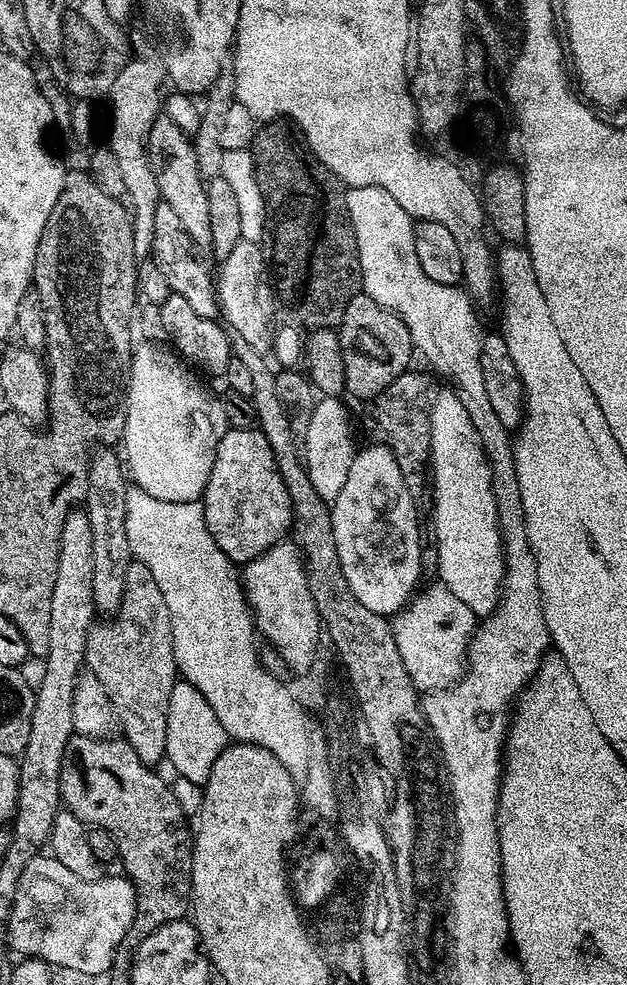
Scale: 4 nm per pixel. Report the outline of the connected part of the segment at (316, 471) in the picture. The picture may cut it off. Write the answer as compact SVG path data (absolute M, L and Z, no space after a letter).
M321 397L310 422L304 425L304 436L302 432L302 458L310 475L310 482L313 483L314 490L329 504L336 500L338 491L342 490L358 451L350 414L342 400L339 397Z

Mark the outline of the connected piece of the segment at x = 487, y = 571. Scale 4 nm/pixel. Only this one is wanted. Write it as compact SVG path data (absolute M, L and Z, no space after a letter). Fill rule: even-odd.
M454 390L447 391L437 391L433 395L430 410L430 515L436 527L436 568L440 571L439 583L448 588L450 594L455 594L472 611L473 617L483 618L492 615L492 611L500 604L500 593L504 590L504 533L500 531L492 471L484 453L482 438L478 438L478 430L474 430L474 422L470 422L466 406L458 402L458 394Z

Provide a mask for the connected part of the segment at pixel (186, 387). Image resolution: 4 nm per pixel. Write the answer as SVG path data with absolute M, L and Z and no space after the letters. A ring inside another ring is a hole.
M137 343L132 349L132 370L128 373L128 413L124 419L124 435L122 437L124 452L122 451L122 456L126 461L126 468L130 473L131 483L135 487L146 490L146 494L150 494L150 498L158 498L162 502L190 502L191 500L200 500L203 497L206 482L210 478L210 470L214 466L214 454L218 450L218 442L222 442L222 438L229 430L226 410L223 403L217 397L215 400L196 381L197 373L185 361L181 360L175 351L169 350L167 347L164 348L159 348L156 344Z

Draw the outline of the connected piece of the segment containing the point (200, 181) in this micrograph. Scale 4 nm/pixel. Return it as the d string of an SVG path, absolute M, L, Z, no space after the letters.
M166 115L157 116L154 126L150 126L148 161L150 170L154 170L154 178L158 182L161 201L168 204L170 210L174 210L178 222L182 222L182 230L190 234L197 249L211 249L210 209L206 203L205 177L201 176L198 170L198 158L194 154L190 137L178 130L178 126L174 126L174 122L170 122Z

